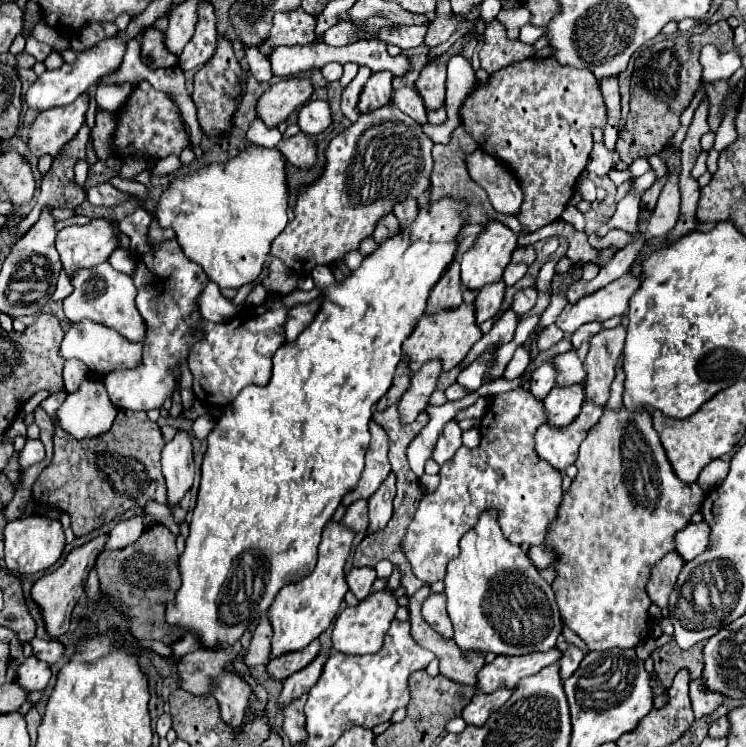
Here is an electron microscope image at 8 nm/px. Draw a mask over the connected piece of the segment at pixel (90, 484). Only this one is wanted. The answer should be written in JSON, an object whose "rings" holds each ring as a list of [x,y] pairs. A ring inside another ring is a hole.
{"rings":[[[120,410],[118,412],[118,422],[110,428],[110,432],[88,438],[88,440],[72,440],[72,436],[64,434],[56,426],[56,436],[54,436],[54,456],[52,462],[40,472],[38,480],[32,486],[32,500],[44,506],[54,506],[62,512],[66,512],[72,520],[72,532],[76,536],[86,536],[92,530],[102,528],[104,524],[112,522],[116,516],[124,514],[126,510],[132,508],[146,508],[148,502],[164,504],[166,500],[166,482],[160,470],[160,452],[164,448],[164,438],[160,434],[160,428],[156,422],[148,420],[146,412],[130,412],[130,410]]]}

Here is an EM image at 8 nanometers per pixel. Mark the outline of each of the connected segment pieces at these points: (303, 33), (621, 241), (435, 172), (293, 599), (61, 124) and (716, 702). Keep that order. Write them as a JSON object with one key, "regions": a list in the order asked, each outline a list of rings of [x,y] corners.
{"regions":[[[[296,8],[292,12],[276,12],[268,36],[256,44],[256,48],[264,56],[270,56],[278,46],[310,44],[314,40],[314,26],[316,18],[308,16],[302,8]]],[[[612,228],[604,238],[598,238],[598,236],[590,236],[590,244],[594,248],[616,248],[616,250],[622,250],[626,244],[632,242],[632,236],[624,230],[616,230]]],[[[460,124],[452,136],[450,136],[450,142],[448,144],[436,144],[432,148],[432,158],[434,158],[434,168],[432,168],[432,200],[440,200],[444,196],[450,196],[450,198],[458,198],[466,204],[466,212],[468,212],[468,222],[470,224],[486,224],[490,220],[498,220],[508,228],[510,228],[515,234],[519,235],[522,230],[522,226],[515,216],[496,214],[496,210],[488,204],[488,196],[486,192],[468,176],[468,170],[464,168],[464,152],[474,152],[476,150],[476,140],[464,130],[464,126]]],[[[328,522],[318,546],[316,568],[302,582],[288,584],[278,592],[272,606],[268,608],[268,620],[274,630],[270,658],[304,650],[332,624],[332,620],[340,610],[344,594],[348,592],[348,584],[344,580],[344,564],[350,554],[352,540],[354,540],[354,532],[350,528],[344,528],[340,522]]],[[[88,92],[80,94],[72,104],[48,108],[38,112],[30,126],[28,148],[34,156],[52,156],[58,158],[64,146],[78,134],[84,124],[84,112],[88,108]]],[[[702,678],[690,682],[690,700],[692,700],[692,710],[694,710],[694,718],[696,720],[702,718],[702,716],[712,714],[724,702],[724,698],[720,698],[714,692],[708,692],[702,686]]]]}

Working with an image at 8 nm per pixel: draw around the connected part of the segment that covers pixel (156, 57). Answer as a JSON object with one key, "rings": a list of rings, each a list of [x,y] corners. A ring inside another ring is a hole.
{"rings":[[[148,30],[142,36],[142,44],[140,44],[140,54],[148,58],[148,66],[152,70],[156,68],[170,68],[178,64],[178,58],[164,52],[164,34],[160,30]]]}

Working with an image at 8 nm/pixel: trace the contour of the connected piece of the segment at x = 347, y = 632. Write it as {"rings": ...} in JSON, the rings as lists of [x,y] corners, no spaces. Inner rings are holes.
{"rings":[[[380,590],[366,600],[362,600],[356,608],[344,608],[340,616],[334,622],[332,630],[332,648],[342,652],[342,654],[352,654],[352,656],[362,656],[362,654],[374,654],[382,648],[384,636],[388,632],[390,622],[394,620],[394,614],[398,610],[396,598],[388,590]]]}

